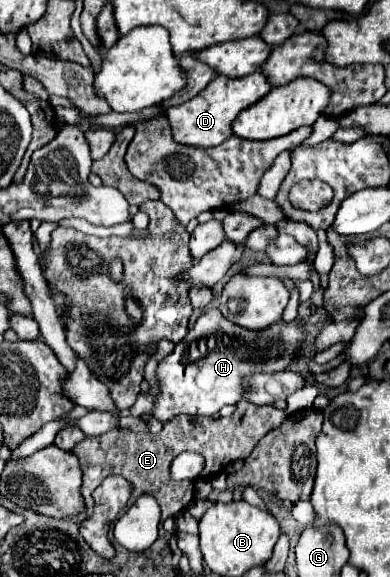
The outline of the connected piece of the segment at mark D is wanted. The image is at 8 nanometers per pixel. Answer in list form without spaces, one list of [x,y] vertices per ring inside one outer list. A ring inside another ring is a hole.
[[[253,72],[249,76],[243,78],[227,78],[227,76],[215,76],[205,90],[201,90],[195,98],[187,100],[181,106],[169,108],[165,112],[165,116],[169,118],[171,130],[173,130],[173,138],[179,144],[187,144],[187,146],[217,146],[221,144],[225,138],[233,136],[231,132],[231,122],[237,118],[237,114],[249,106],[253,106],[255,102],[259,102],[267,92],[271,90],[267,78],[261,72]]]

